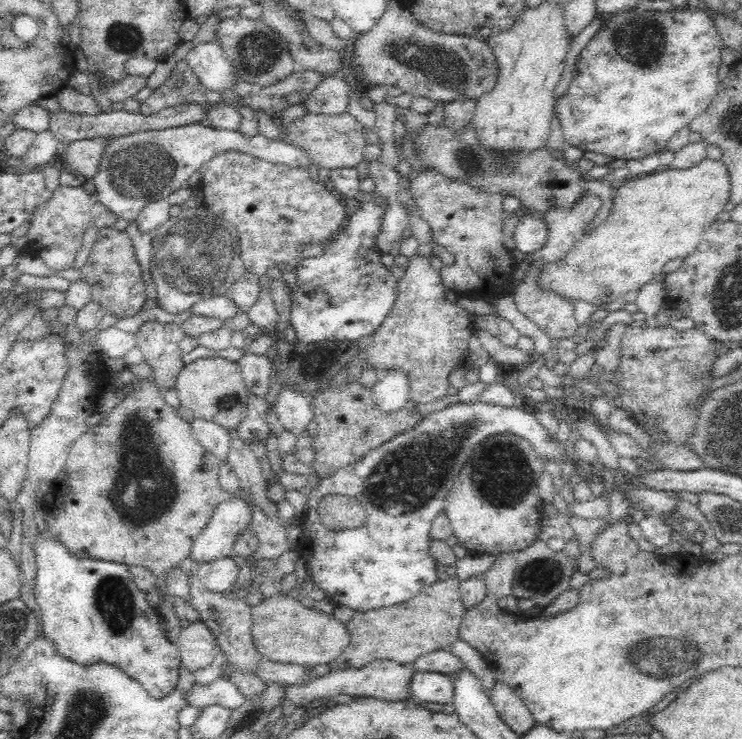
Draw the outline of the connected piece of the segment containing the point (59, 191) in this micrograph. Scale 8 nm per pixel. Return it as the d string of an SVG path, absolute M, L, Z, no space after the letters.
M62 184L54 188L49 200L42 200L33 212L34 217L30 225L25 227L21 243L26 252L32 256L40 257L46 267L54 271L73 268L76 254L81 250L86 236L85 232L94 226L92 203L94 197L88 194L81 186L66 186Z

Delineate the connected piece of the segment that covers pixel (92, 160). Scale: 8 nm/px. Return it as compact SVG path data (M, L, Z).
M106 137L76 140L62 145L62 153L70 170L80 179L93 177L102 160Z

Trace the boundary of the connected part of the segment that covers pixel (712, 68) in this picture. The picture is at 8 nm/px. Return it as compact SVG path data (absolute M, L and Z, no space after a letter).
M699 6L699 10L690 8L684 10L675 9L668 12L658 10L634 11L634 9L627 9L620 13L602 13L601 18L605 20L603 28L595 33L587 43L586 48L580 52L574 64L572 81L569 88L553 104L553 110L557 114L559 123L561 124L564 139L566 139L568 145L575 146L584 151L598 152L598 154L604 154L604 156L610 156L610 158L623 158L627 161L666 150L666 145L670 138L680 128L688 126L694 118L702 114L709 107L714 96L716 96L717 86L720 82L718 79L718 70L720 70L722 50L725 47L722 37L715 27L714 19L708 15L706 8L702 6Z

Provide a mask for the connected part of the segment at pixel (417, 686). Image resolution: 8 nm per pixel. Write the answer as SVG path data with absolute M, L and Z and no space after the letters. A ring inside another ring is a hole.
M414 671L411 680L411 694L420 702L437 702L448 704L453 702L454 677L441 672Z

